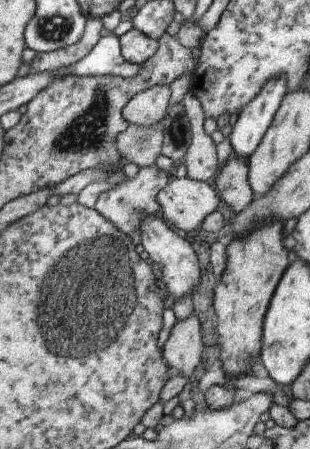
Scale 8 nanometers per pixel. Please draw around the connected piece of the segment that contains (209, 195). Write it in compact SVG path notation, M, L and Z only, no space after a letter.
M175 178L157 193L162 219L168 227L190 231L218 207L218 193L210 182Z

